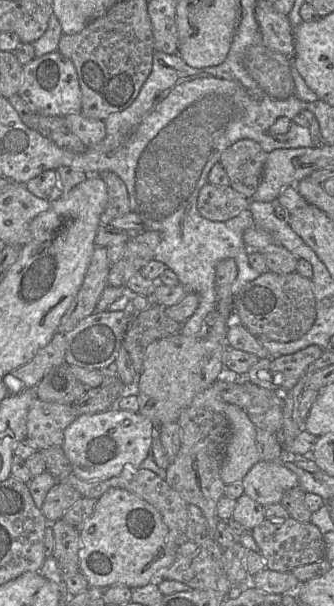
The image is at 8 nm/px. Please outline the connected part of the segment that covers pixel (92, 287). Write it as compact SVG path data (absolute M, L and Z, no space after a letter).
M96 246L83 283L61 318L58 331L65 334L81 320L95 313L96 305L108 286L110 262L105 247Z

